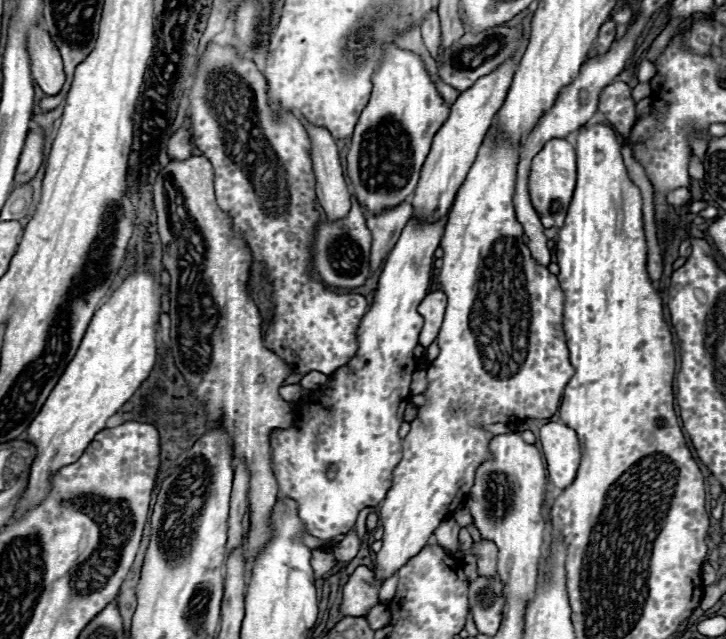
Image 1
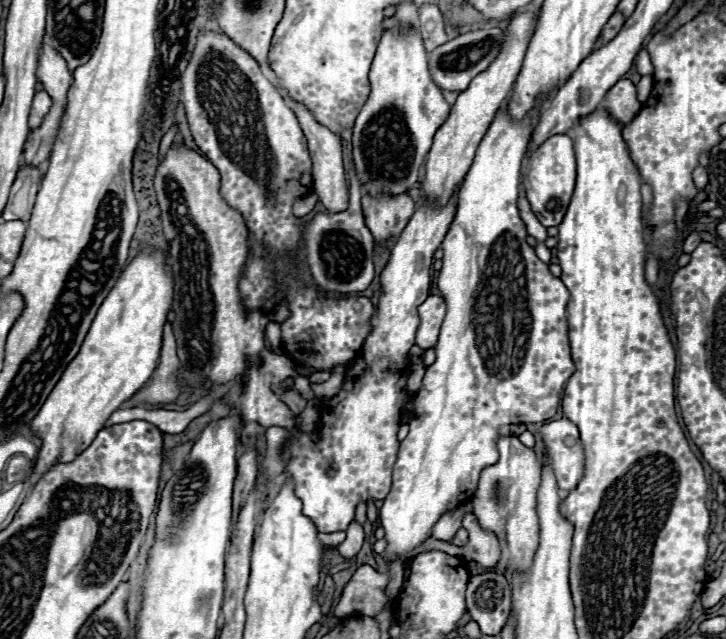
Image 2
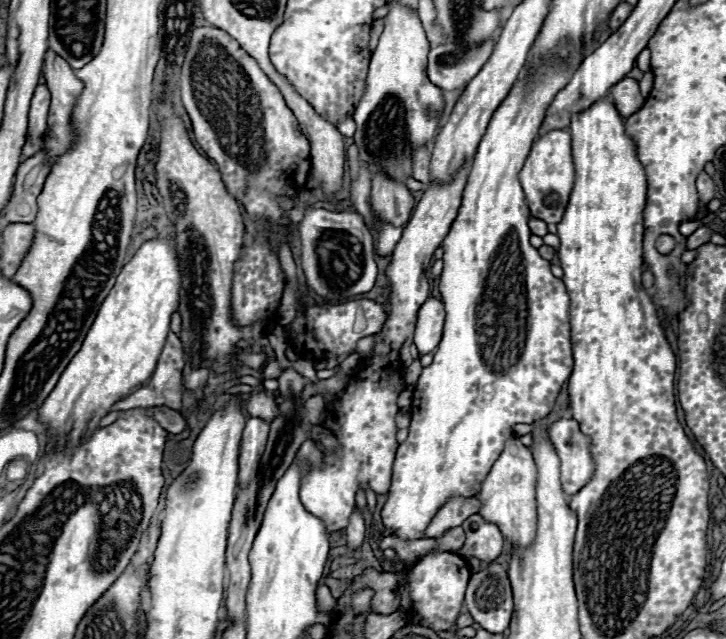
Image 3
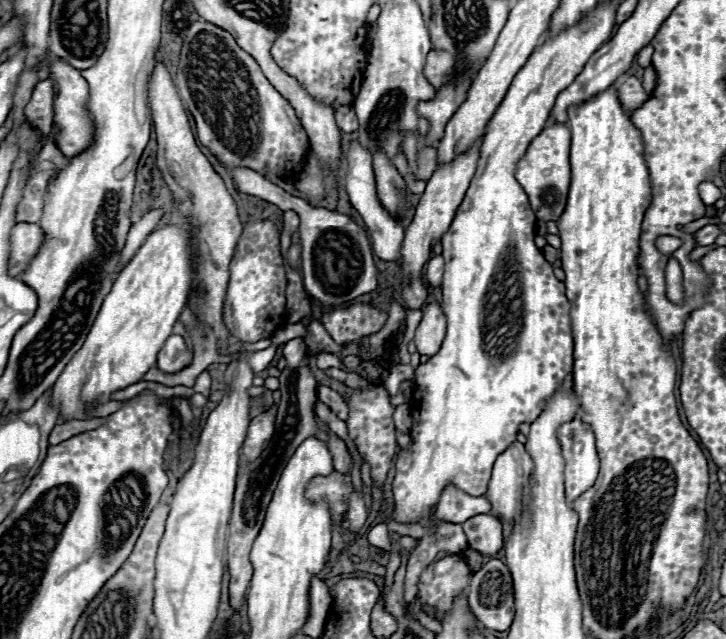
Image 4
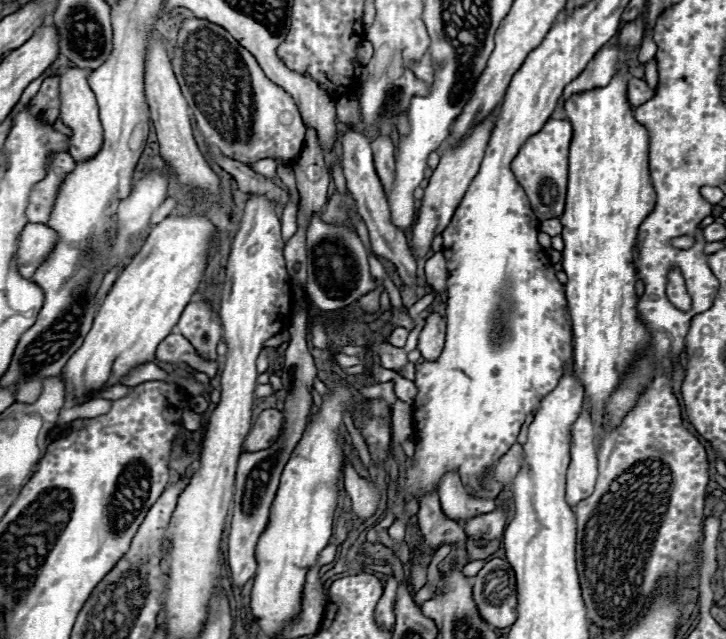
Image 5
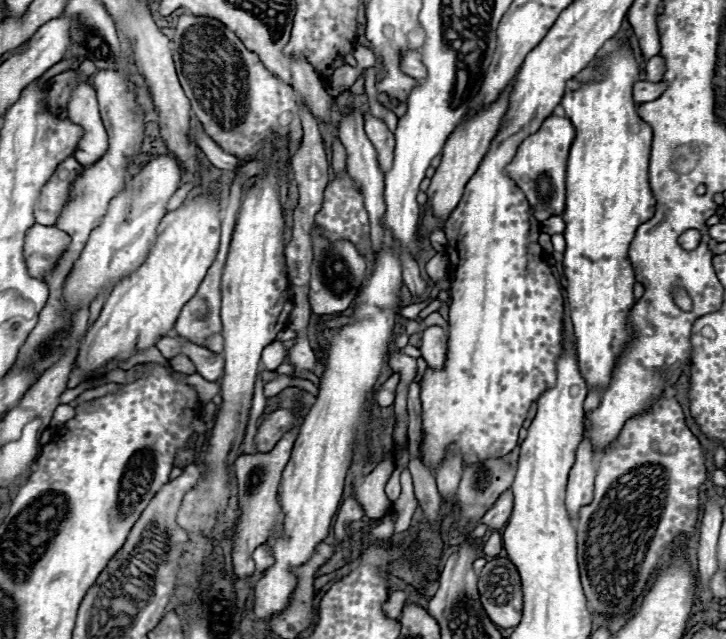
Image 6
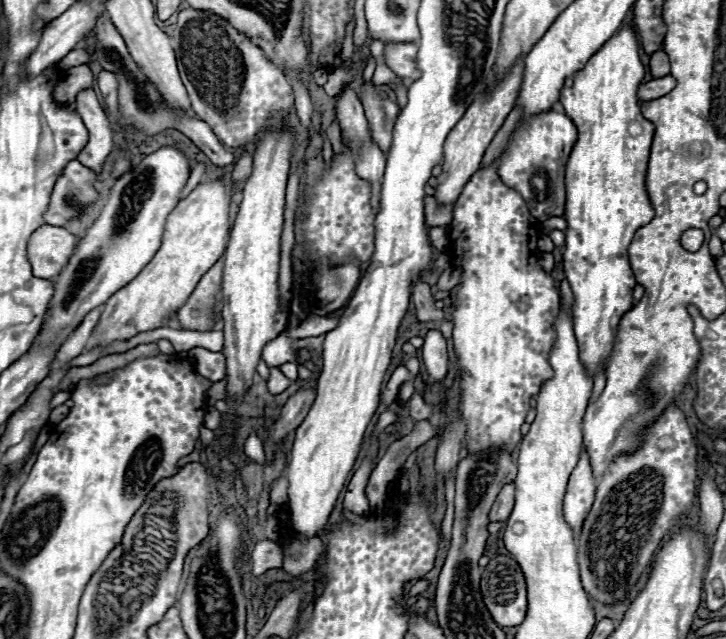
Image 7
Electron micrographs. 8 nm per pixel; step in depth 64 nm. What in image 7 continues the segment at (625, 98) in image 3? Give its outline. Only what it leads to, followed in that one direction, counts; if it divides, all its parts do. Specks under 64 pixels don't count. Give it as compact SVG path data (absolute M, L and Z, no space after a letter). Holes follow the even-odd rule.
M664 76L664 78L658 78L658 80L650 80L650 82L644 82L638 86L638 98L648 102L648 100L656 100L664 94L668 94L672 88L676 86L676 80L672 76Z

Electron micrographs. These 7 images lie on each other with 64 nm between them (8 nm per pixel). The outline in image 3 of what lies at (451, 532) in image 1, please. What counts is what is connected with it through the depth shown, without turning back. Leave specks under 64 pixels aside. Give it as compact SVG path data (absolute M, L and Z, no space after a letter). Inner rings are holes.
M450 498L440 512L432 518L428 530L426 530L426 538L440 538L442 534L446 534L450 528L460 526L468 516L476 514L480 510L480 500L476 498Z

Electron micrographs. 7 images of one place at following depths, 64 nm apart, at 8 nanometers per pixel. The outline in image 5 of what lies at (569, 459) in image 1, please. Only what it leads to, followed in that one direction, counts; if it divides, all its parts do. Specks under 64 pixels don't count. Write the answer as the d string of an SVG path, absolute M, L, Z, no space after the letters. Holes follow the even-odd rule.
M582 412L570 428L570 466L566 472L566 502L574 508L594 492L598 478L598 458L594 444L594 424L588 412Z

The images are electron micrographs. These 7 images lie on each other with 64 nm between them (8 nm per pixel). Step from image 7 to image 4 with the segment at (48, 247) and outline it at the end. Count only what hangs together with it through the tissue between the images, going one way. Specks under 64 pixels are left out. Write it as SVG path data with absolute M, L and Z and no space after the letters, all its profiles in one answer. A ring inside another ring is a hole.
M18 222L10 232L10 256L8 256L8 274L18 276L28 268L28 262L34 258L42 246L44 232L38 224Z

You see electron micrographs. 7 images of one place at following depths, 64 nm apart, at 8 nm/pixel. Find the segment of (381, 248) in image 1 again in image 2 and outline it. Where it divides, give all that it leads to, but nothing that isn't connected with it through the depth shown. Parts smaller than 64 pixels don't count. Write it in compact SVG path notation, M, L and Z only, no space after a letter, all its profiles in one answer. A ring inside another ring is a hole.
M408 194L400 196L362 196L362 210L366 226L370 228L374 242L382 248L390 238L398 238L416 210L416 202Z

